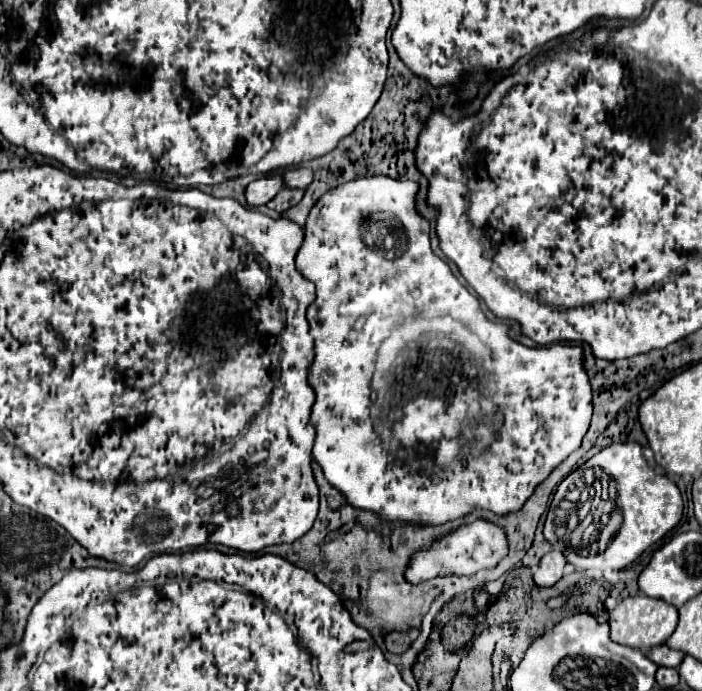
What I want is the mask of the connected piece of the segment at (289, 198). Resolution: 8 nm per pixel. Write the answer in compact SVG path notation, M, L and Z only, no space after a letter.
M283 189L283 193L279 193L275 199L271 199L271 201L267 203L267 207L271 207L271 209L283 213L283 211L287 211L289 207L293 207L295 203L299 203L299 201L303 199L303 193L305 193L303 189Z

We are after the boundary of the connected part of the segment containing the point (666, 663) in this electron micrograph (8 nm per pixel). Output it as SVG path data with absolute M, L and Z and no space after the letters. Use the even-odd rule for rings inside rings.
M667 645L651 647L651 649L645 651L645 655L647 655L653 663L657 663L657 665L661 665L661 667L679 667L681 661L683 661L683 657L685 657L683 651L675 651L675 649L671 649L671 647L667 647Z

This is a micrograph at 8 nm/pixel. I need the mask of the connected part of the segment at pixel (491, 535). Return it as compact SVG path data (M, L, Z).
M477 519L473 523L465 523L451 531L447 537L439 537L439 541L431 541L427 549L419 549L415 555L411 555L411 561L405 569L407 581L411 585L419 585L423 581L435 579L435 577L471 577L479 571L493 569L499 565L499 561L507 557L507 533L505 529L499 529L499 525L487 521L487 519Z

